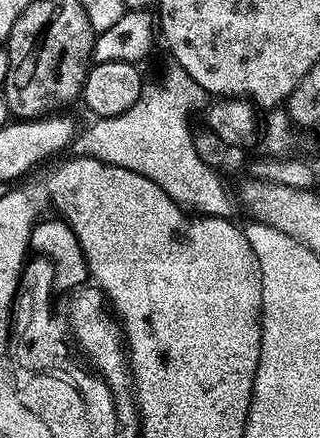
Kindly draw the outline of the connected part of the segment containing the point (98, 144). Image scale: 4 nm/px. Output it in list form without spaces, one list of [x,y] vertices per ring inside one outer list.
[[[176,68],[172,72],[173,74],[168,75],[160,84],[147,83],[140,92],[139,100],[122,114],[99,117],[85,131],[83,129],[77,133],[70,145],[71,153],[75,157],[92,157],[107,164],[120,165],[123,168],[134,170],[135,173],[150,178],[180,207],[193,210],[199,215],[229,219],[234,216],[234,198],[224,186],[223,177],[199,157],[195,135],[190,132],[188,124],[187,115],[198,102],[203,99],[205,101],[206,93],[184,71]]]

